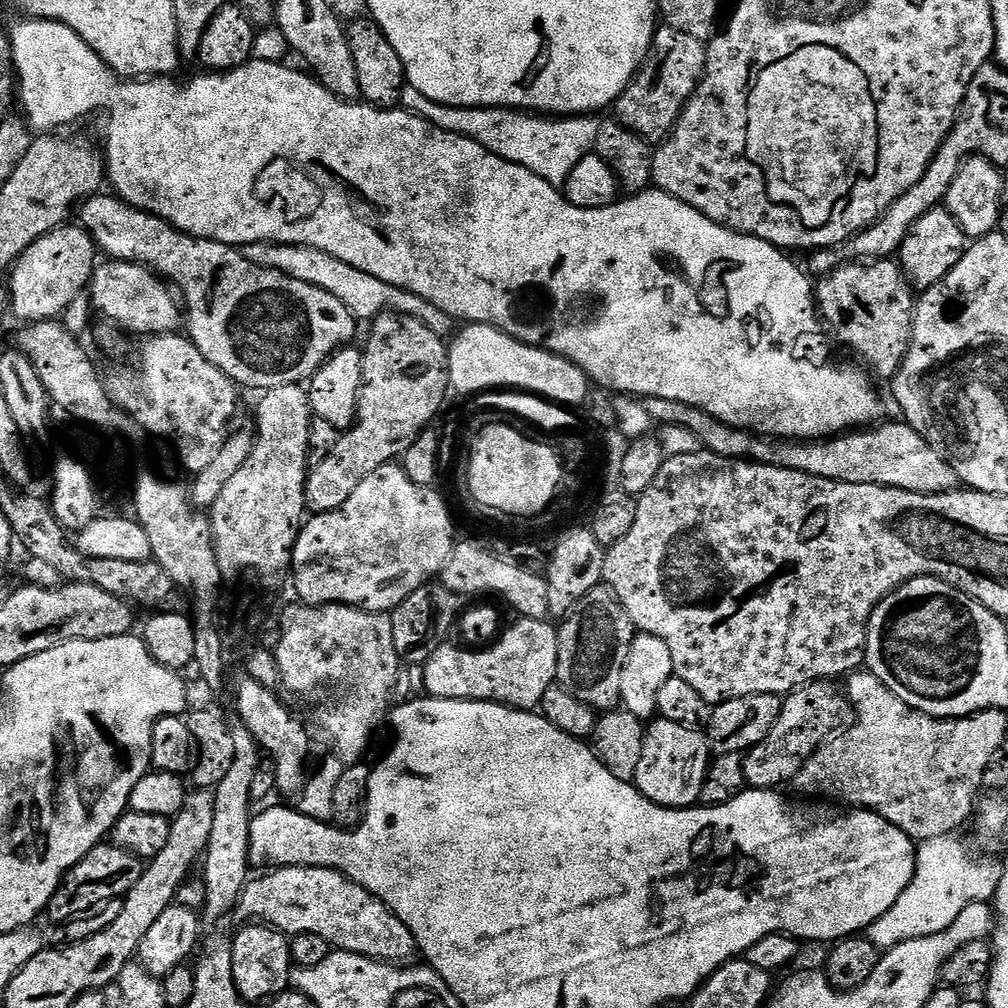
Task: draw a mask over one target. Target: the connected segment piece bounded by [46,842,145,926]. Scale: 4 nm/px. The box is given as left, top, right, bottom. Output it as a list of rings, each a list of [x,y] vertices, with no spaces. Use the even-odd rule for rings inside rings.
[[[101,842],[97,848],[90,850],[86,858],[82,858],[64,876],[58,886],[54,898],[50,898],[46,909],[46,917],[52,924],[63,926],[71,920],[80,920],[83,916],[91,916],[93,912],[109,904],[111,900],[127,897],[128,892],[138,883],[145,865],[131,856],[124,848],[117,848],[111,842]]]

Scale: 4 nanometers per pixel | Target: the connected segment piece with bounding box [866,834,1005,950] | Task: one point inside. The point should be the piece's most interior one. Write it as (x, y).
(948, 877)

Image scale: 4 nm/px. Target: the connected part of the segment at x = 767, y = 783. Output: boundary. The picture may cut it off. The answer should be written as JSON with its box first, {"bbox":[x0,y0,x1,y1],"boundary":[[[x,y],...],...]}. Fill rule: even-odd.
{"bbox":[744,682,846,789],"boundary":[[[828,682],[807,684],[783,697],[780,713],[774,726],[744,756],[744,783],[748,788],[779,789],[779,784],[791,785],[802,766],[841,727],[840,719],[846,712],[846,700],[832,689]],[[837,727],[837,728],[836,728]],[[836,728],[836,729],[835,729]]]}

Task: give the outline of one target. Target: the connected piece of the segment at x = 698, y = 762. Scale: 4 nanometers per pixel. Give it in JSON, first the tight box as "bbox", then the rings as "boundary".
{"bbox":[634,718,710,808],"boundary":[[[656,718],[647,725],[634,783],[646,799],[663,808],[690,808],[702,794],[709,763],[710,745],[703,731]]]}

